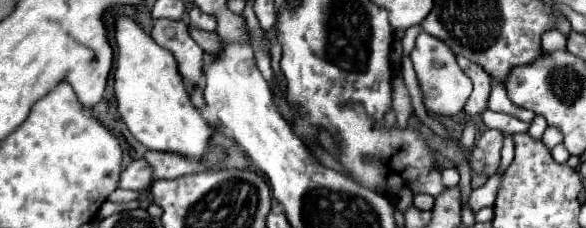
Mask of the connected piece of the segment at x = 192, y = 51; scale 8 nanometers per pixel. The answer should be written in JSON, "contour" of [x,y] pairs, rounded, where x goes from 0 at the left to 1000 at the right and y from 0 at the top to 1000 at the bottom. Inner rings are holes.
{"contour":[[[265,88],[258,167],[288,219],[302,281],[305,325],[312,333],[316,377],[336,377],[346,351],[346,219],[340,193],[323,158],[319,105],[312,88]]]}

